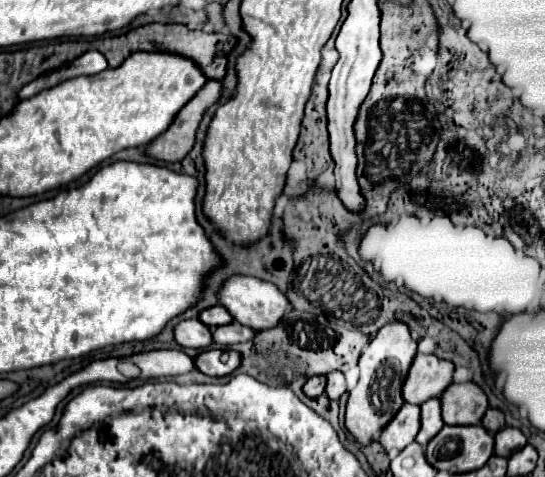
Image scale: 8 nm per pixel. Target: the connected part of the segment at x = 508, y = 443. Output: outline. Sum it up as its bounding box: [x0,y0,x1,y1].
[495,428,527,458]

